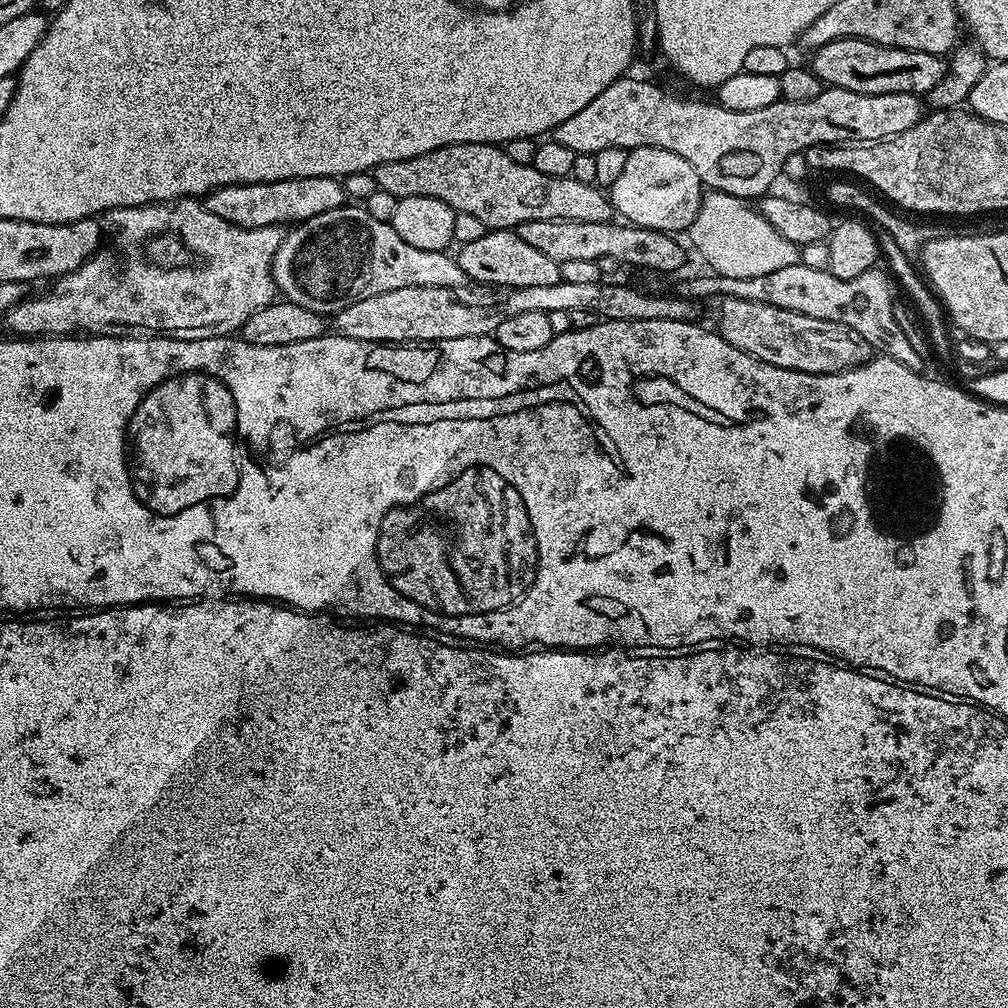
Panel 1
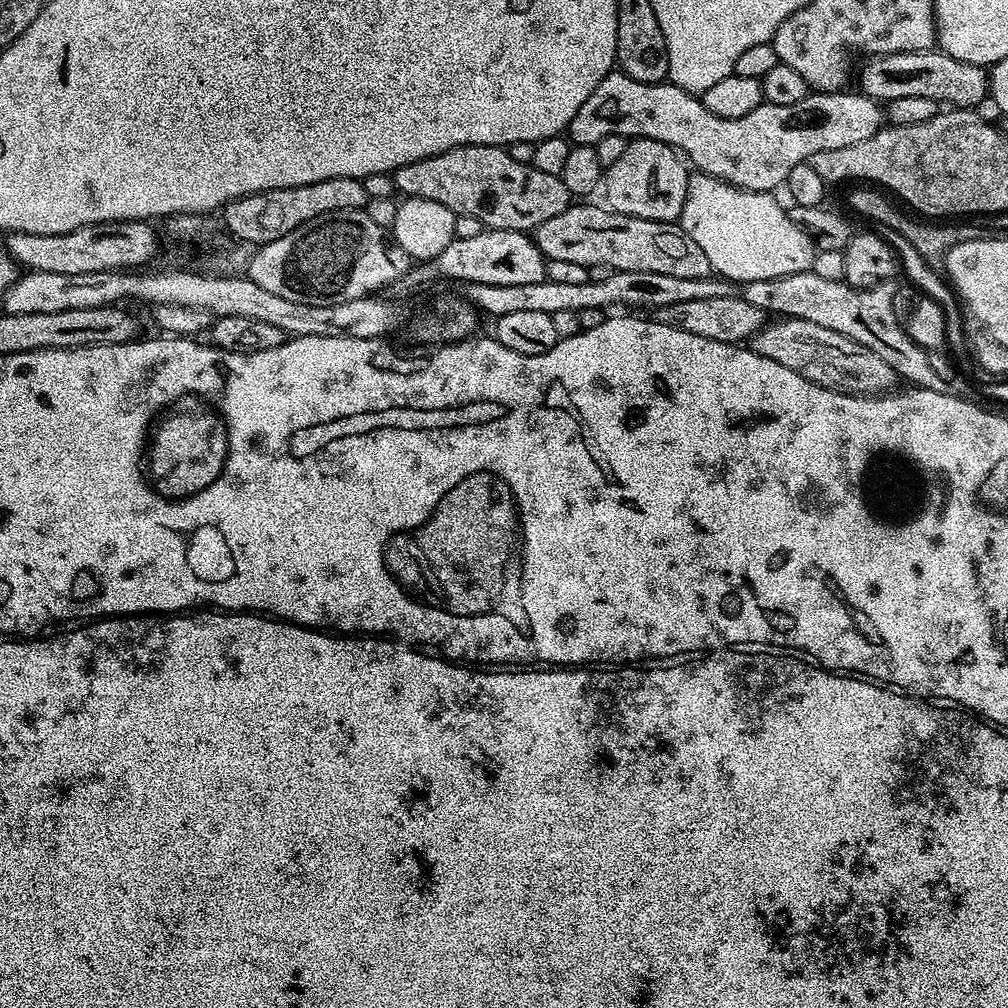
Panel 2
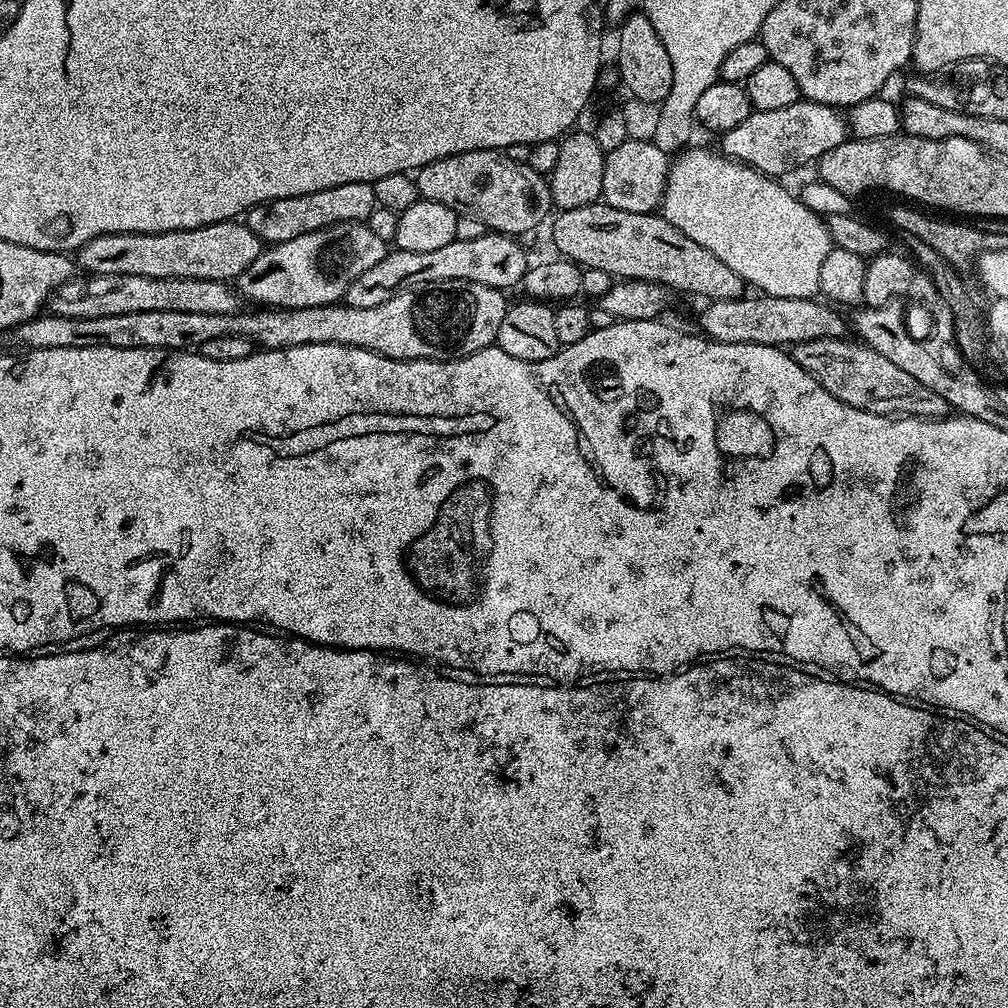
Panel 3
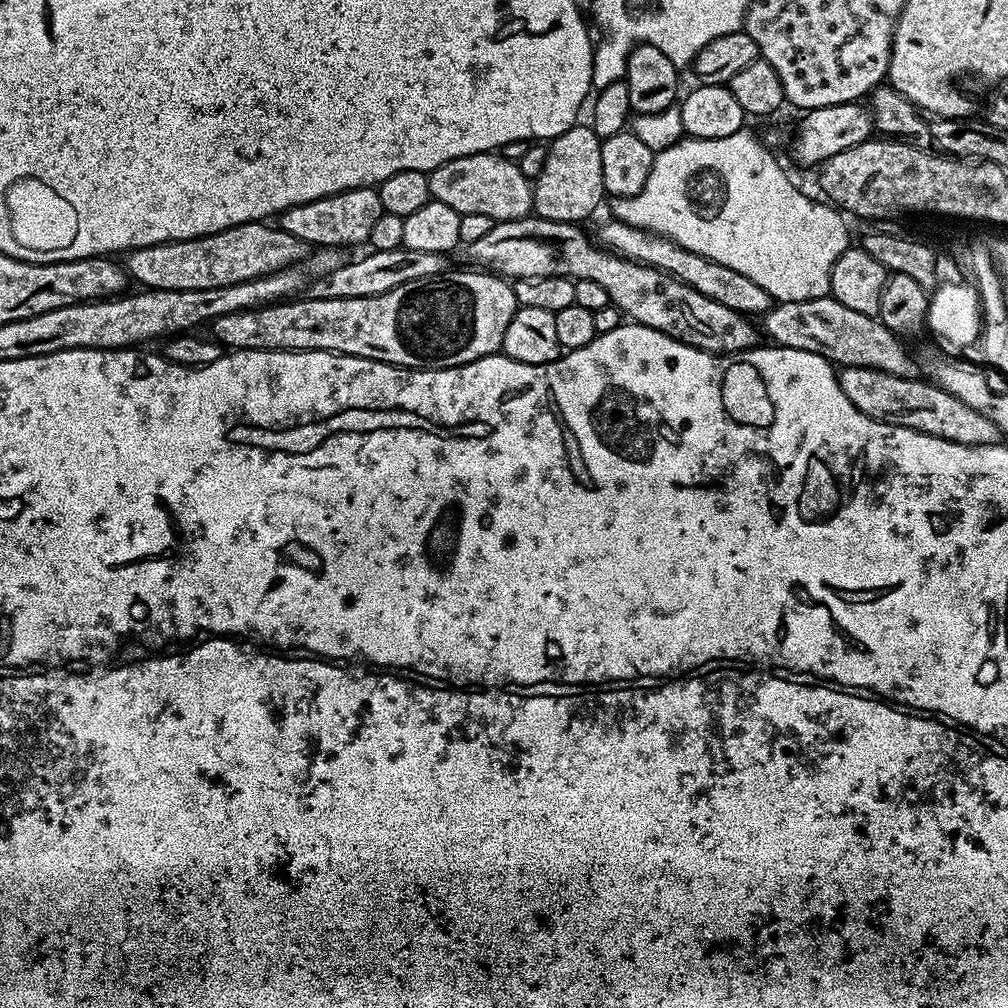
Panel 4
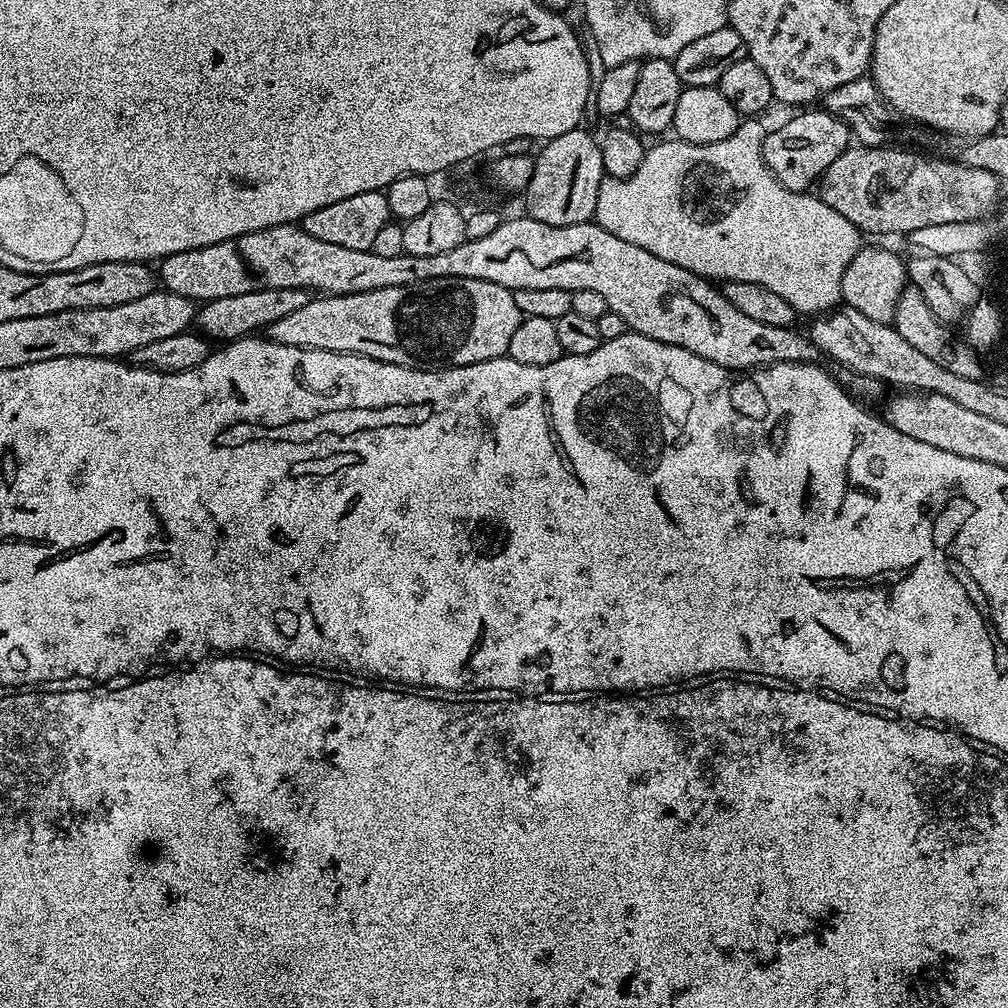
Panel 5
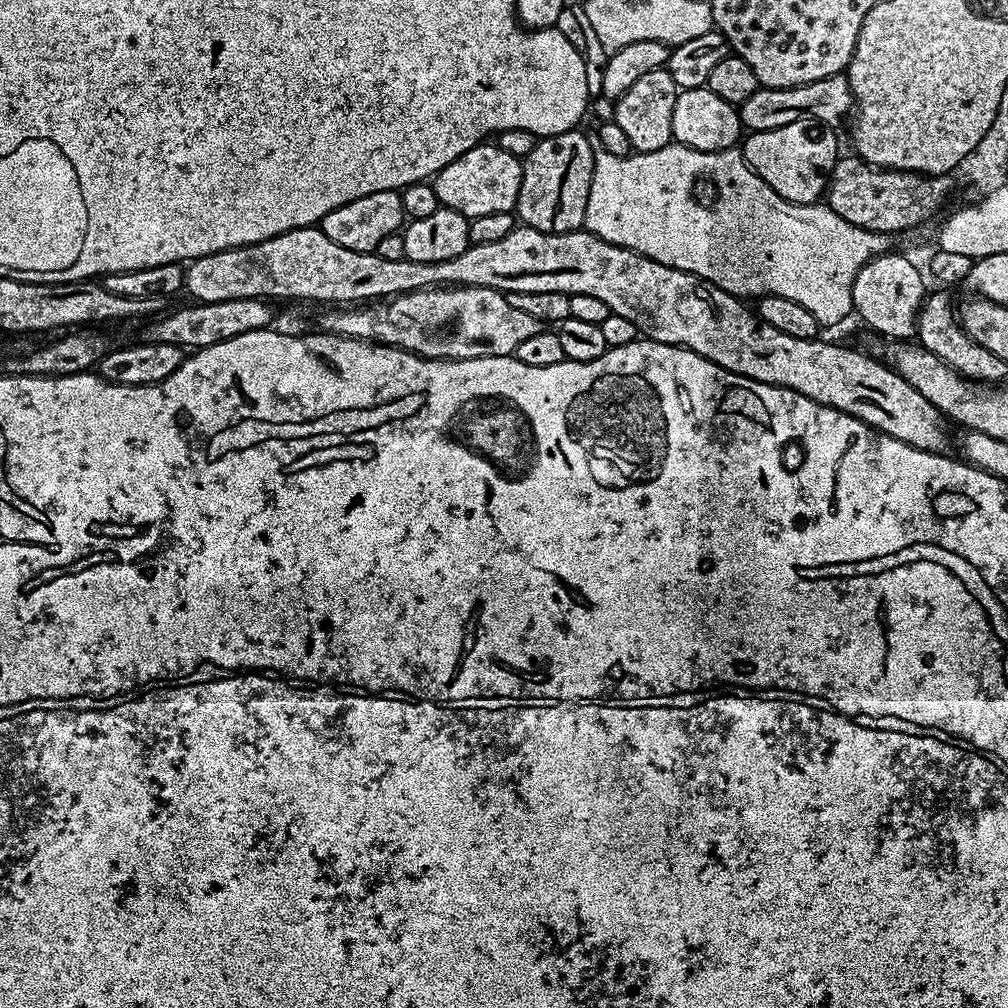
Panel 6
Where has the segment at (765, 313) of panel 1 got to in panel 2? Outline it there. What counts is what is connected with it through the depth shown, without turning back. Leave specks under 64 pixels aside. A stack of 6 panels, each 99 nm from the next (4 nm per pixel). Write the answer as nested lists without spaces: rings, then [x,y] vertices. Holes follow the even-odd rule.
[[[773,319],[752,337],[750,347],[753,352],[762,354],[762,358],[770,358],[786,366],[786,370],[794,370],[794,374],[802,374],[802,378],[835,392],[851,396],[879,396],[891,393],[898,384],[896,371],[890,362],[882,362],[874,350],[862,346],[862,342],[854,342],[854,338],[846,338],[846,334],[838,334],[838,330],[814,326],[814,322]]]

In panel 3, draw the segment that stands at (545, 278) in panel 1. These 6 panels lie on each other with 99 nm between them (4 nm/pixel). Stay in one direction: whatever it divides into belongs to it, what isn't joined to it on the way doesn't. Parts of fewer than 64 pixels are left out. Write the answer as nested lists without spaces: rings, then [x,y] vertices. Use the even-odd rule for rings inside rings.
[[[486,234],[482,238],[473,238],[471,242],[451,240],[438,250],[390,250],[382,258],[382,262],[378,262],[378,266],[370,266],[366,274],[358,274],[358,278],[350,282],[343,303],[350,308],[369,308],[386,302],[403,288],[447,280],[482,282],[482,286],[509,290],[508,288],[515,284],[517,287],[523,281],[526,270],[530,267],[530,259],[528,260],[520,242],[507,234]]]

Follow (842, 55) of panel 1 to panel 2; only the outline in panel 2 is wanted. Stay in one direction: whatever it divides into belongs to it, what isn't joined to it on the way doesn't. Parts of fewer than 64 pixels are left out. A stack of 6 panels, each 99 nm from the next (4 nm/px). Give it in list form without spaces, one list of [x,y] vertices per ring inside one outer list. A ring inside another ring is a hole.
[[[899,52],[874,56],[863,61],[860,68],[859,91],[877,102],[898,98],[930,98],[956,110],[972,110],[985,102],[988,93],[989,73],[979,64],[950,58],[947,52]]]

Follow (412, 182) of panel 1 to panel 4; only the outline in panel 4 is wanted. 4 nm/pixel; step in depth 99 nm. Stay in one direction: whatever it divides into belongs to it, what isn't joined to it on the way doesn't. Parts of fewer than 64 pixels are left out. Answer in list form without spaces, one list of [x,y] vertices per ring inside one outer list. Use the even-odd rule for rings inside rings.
[[[479,152],[454,158],[428,173],[433,200],[446,202],[450,210],[466,214],[486,214],[494,222],[522,220],[534,212],[532,204],[533,181],[522,174],[519,163],[507,160],[496,152]]]

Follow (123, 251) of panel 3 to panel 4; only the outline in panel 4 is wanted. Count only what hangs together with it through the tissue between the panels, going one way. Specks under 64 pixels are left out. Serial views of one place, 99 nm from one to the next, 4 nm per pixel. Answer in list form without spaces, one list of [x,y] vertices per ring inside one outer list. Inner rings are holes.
[[[268,222],[243,224],[218,234],[193,240],[179,240],[133,248],[127,253],[126,271],[137,285],[158,290],[210,290],[214,286],[234,286],[299,265],[305,259],[306,245]]]

